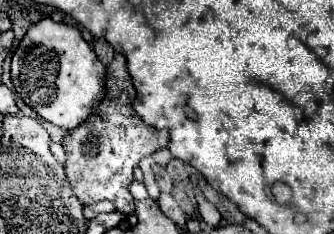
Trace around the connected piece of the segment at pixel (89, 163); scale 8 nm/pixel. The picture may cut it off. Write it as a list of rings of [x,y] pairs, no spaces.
[[[116,53],[112,63],[106,67],[106,95],[102,103],[82,125],[68,131],[62,143],[66,151],[66,177],[82,205],[108,199],[116,205],[116,211],[134,213],[134,201],[128,191],[128,185],[132,183],[132,169],[140,159],[168,147],[168,133],[144,123],[136,115],[132,107],[134,97],[136,89],[126,69],[126,57]]]

